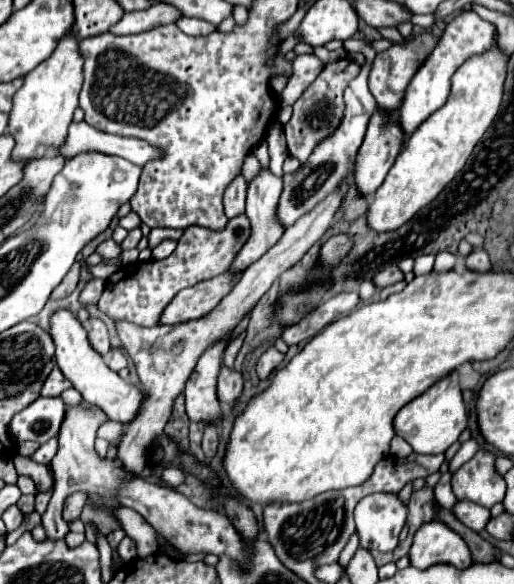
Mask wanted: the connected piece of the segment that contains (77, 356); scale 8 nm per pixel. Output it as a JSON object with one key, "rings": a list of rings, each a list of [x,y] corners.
{"rings":[[[59,310],[53,314],[51,318],[51,336],[53,342],[57,346],[57,366],[61,368],[61,372],[65,374],[65,378],[73,384],[73,388],[77,388],[81,392],[81,396],[99,406],[111,420],[121,420],[123,424],[127,424],[129,420],[135,418],[137,408],[143,400],[143,394],[137,386],[125,382],[117,372],[113,372],[101,354],[97,354],[87,340],[85,328],[81,326],[81,322],[75,318],[75,314],[67,312],[67,310]]]}

